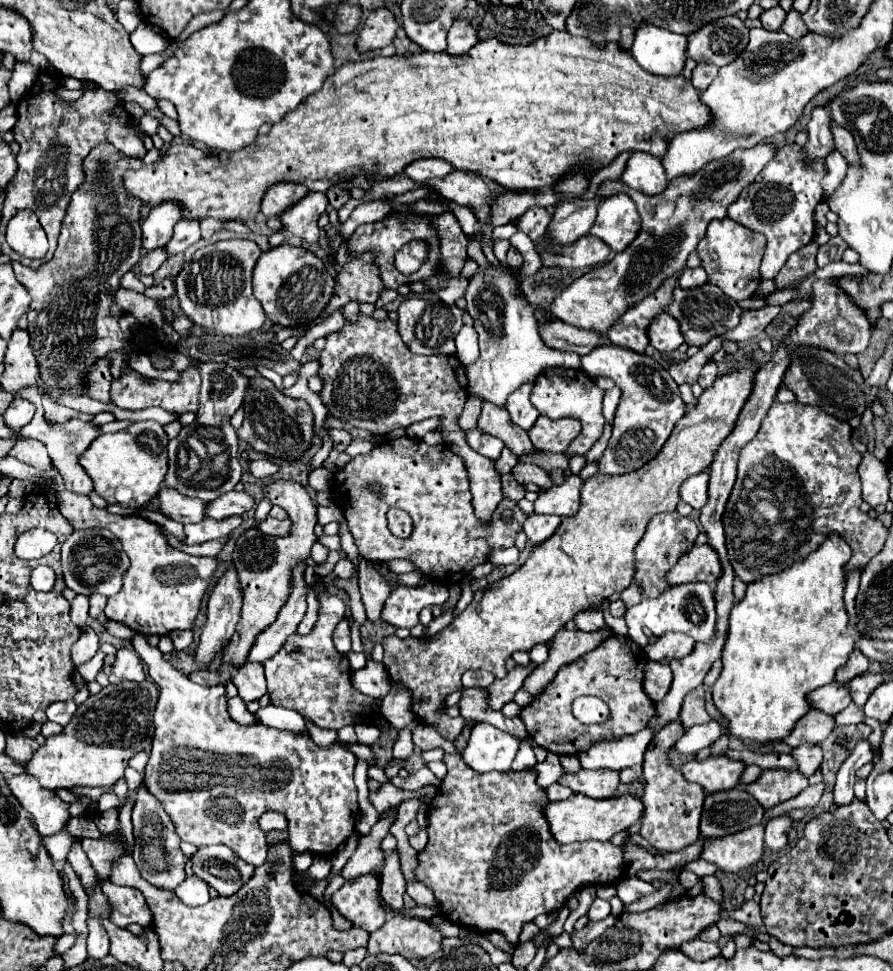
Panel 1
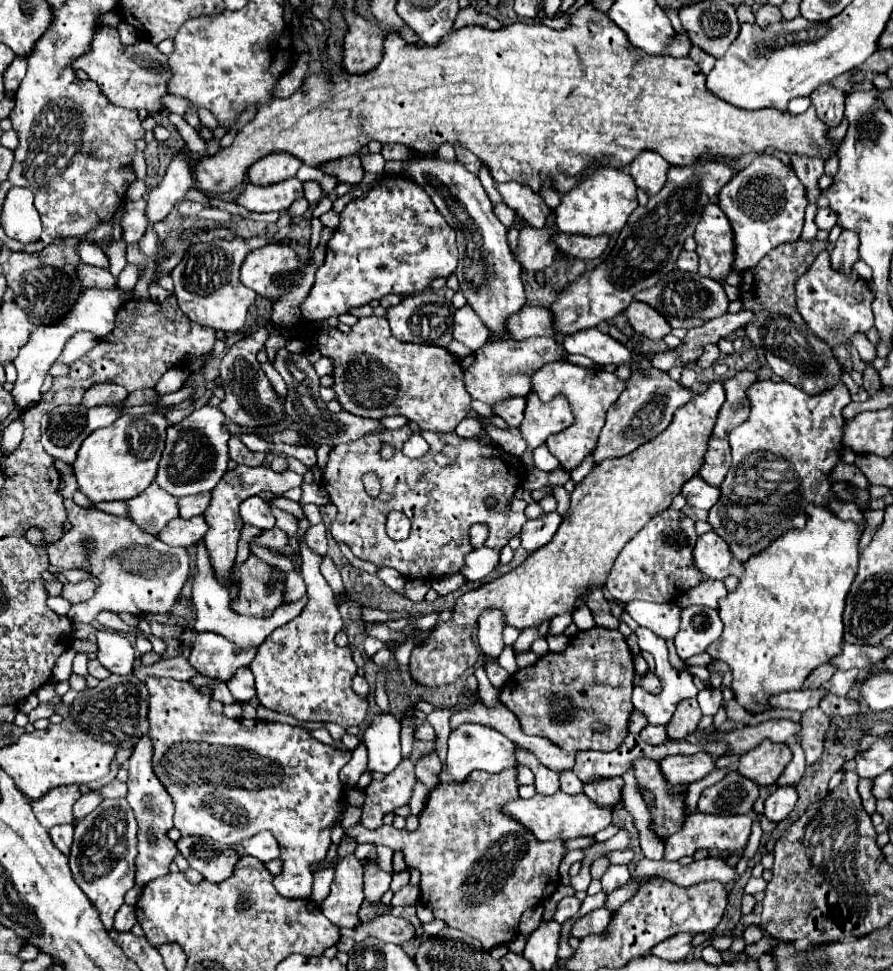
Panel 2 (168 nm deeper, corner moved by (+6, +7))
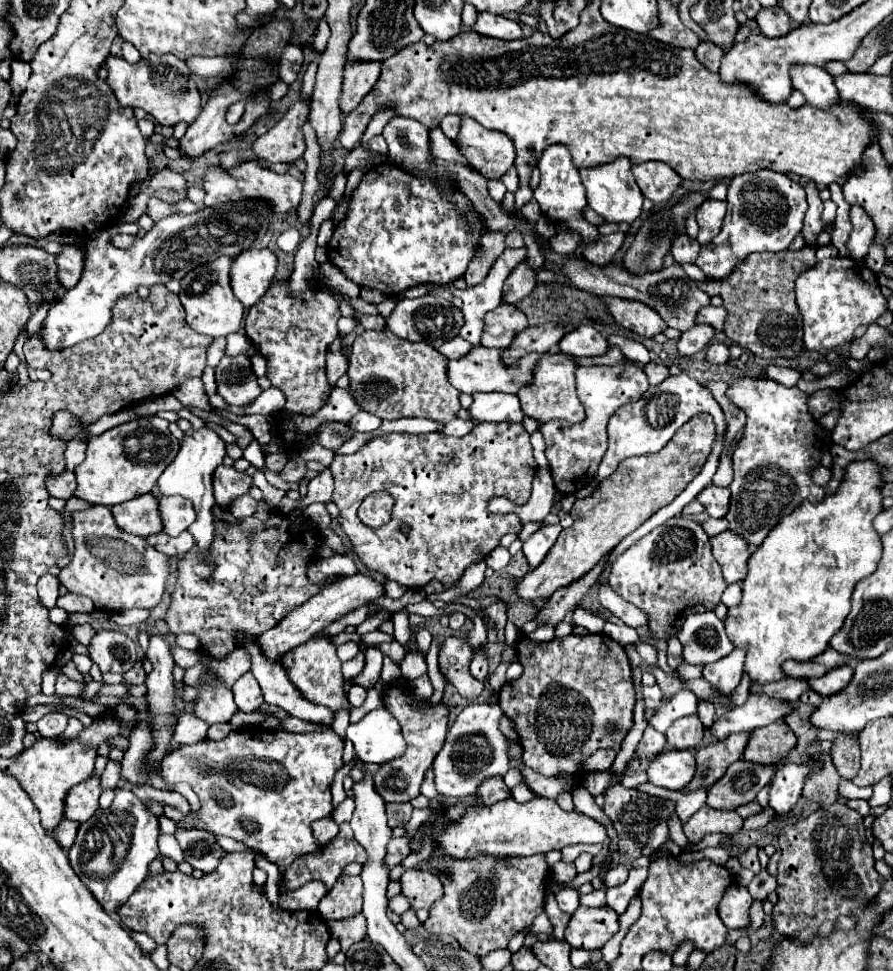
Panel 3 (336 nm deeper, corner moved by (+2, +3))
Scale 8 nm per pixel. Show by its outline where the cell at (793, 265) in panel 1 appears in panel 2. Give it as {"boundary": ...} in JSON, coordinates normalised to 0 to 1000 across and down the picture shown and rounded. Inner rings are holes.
{"boundary":[[[889,248],[880,252],[871,252],[851,271],[831,281],[829,289],[829,310],[831,318],[844,322],[844,329],[833,337],[835,349],[849,357],[849,349],[853,351],[853,359],[862,380],[882,390],[889,399],[916,407],[936,394],[941,394],[941,374],[932,368],[929,357],[923,351],[916,351],[912,343],[907,343],[905,335],[894,326],[889,318],[889,289],[898,277],[905,277],[912,265],[925,254],[923,248]]]}

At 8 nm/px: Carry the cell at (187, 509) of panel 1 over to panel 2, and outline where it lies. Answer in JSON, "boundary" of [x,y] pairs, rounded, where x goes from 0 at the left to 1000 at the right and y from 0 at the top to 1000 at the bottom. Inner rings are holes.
{"boundary":[[[170,497],[163,506],[141,516],[143,532],[163,549],[177,551],[184,541],[199,532],[197,512],[190,512],[177,497]]]}

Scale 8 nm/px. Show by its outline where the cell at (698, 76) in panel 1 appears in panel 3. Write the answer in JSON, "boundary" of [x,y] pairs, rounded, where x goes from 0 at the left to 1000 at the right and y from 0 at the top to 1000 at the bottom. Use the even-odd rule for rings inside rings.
{"boundary":[[[786,42],[786,44],[782,46],[782,50],[779,50],[779,59],[782,59],[782,63],[784,63],[791,71],[795,71],[795,75],[804,75],[809,57],[811,57],[809,50],[802,48],[802,46],[795,46],[793,42]]]}

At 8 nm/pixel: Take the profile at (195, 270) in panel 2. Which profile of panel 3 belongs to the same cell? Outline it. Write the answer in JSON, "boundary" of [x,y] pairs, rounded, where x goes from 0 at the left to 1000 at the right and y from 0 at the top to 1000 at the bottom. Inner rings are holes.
{"boundary":[[[244,265],[242,269],[235,269],[231,273],[224,273],[208,281],[204,287],[204,300],[202,310],[208,318],[208,331],[213,337],[217,337],[222,343],[235,345],[235,347],[253,347],[258,343],[269,341],[273,331],[273,314],[262,306],[258,298],[258,273],[262,265]]]}

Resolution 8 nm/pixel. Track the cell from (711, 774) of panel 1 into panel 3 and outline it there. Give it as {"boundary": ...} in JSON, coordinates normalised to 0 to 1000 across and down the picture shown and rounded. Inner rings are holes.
{"boundary":[[[757,771],[739,775],[723,794],[732,808],[746,813],[766,813],[777,802],[777,796],[779,796],[777,775]]]}

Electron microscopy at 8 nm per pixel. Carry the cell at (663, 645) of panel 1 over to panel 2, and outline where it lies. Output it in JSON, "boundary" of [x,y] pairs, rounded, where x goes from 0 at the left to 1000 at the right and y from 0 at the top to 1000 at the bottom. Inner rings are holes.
{"boundary":[[[723,619],[701,621],[701,631],[719,646],[726,646],[741,658],[755,658],[761,648],[761,625],[757,621],[732,623]]]}

